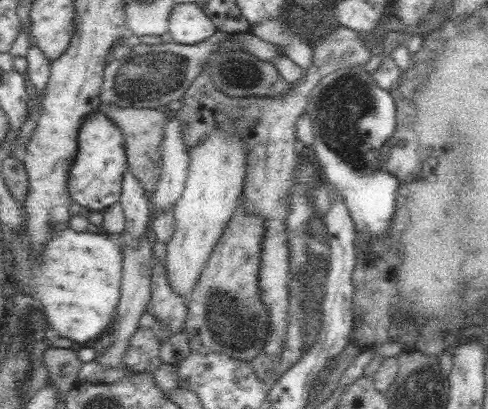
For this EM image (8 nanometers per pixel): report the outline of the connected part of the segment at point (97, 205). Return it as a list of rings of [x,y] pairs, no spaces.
[[[102,111],[86,115],[78,131],[78,153],[68,177],[72,201],[90,212],[105,210],[121,198],[123,173],[127,169],[126,143],[120,127]]]

